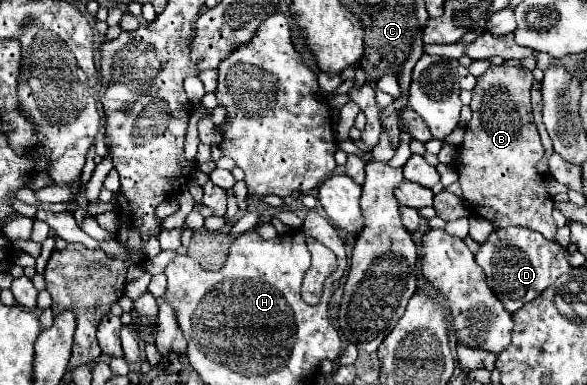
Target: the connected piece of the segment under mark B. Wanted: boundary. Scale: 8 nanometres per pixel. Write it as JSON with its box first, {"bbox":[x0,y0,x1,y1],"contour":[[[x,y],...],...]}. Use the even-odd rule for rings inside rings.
{"bbox":[457,65,557,239],"contour":[[[491,65],[471,91],[473,117],[465,129],[465,141],[457,155],[457,173],[463,199],[477,215],[493,223],[495,229],[519,225],[555,239],[557,225],[551,217],[553,199],[545,189],[535,165],[543,157],[543,145],[533,123],[531,87],[533,73],[515,65]]]}

